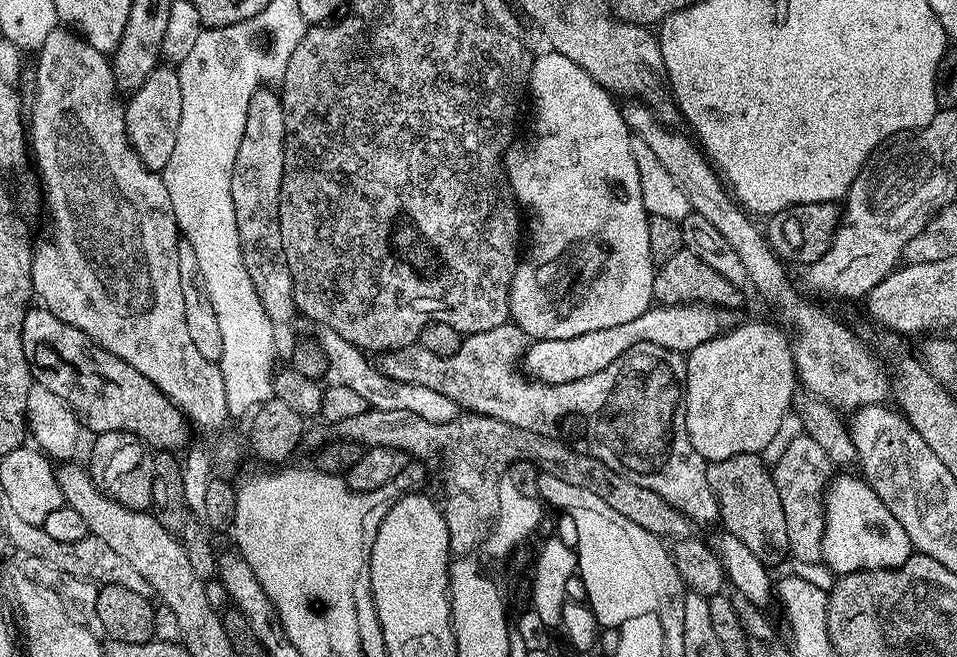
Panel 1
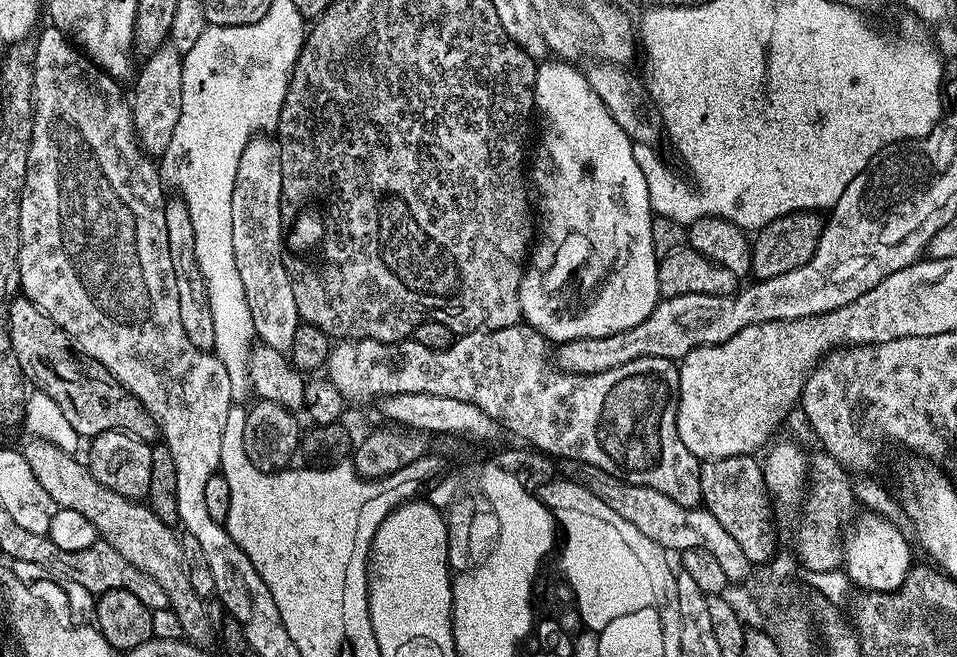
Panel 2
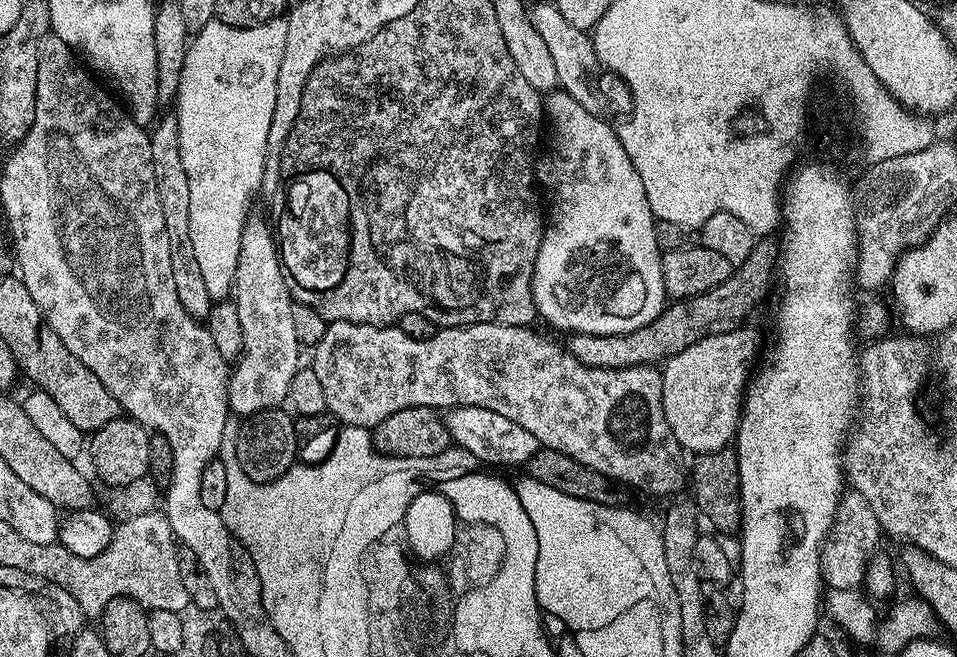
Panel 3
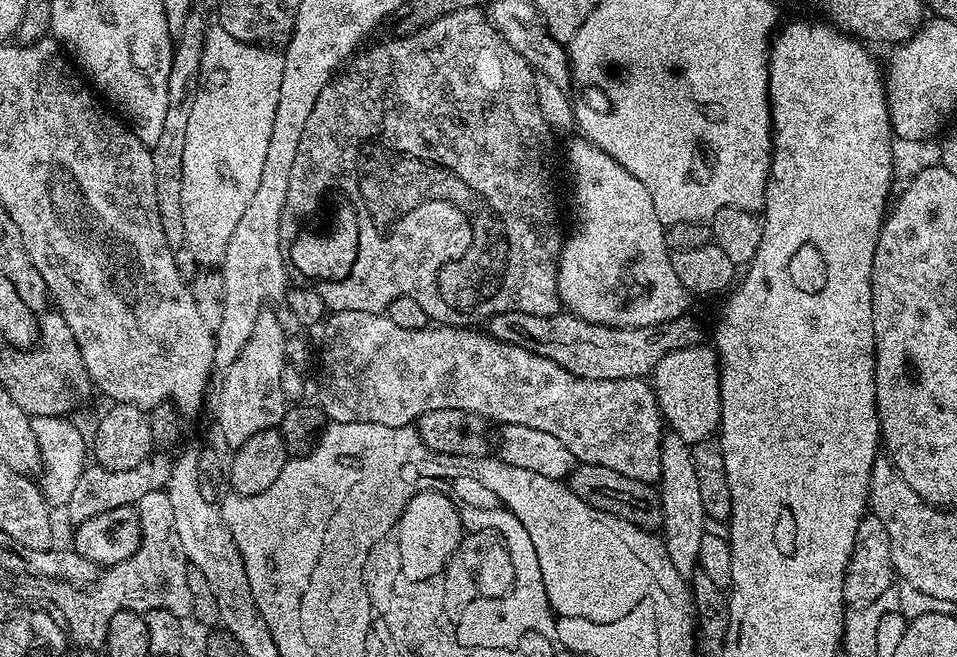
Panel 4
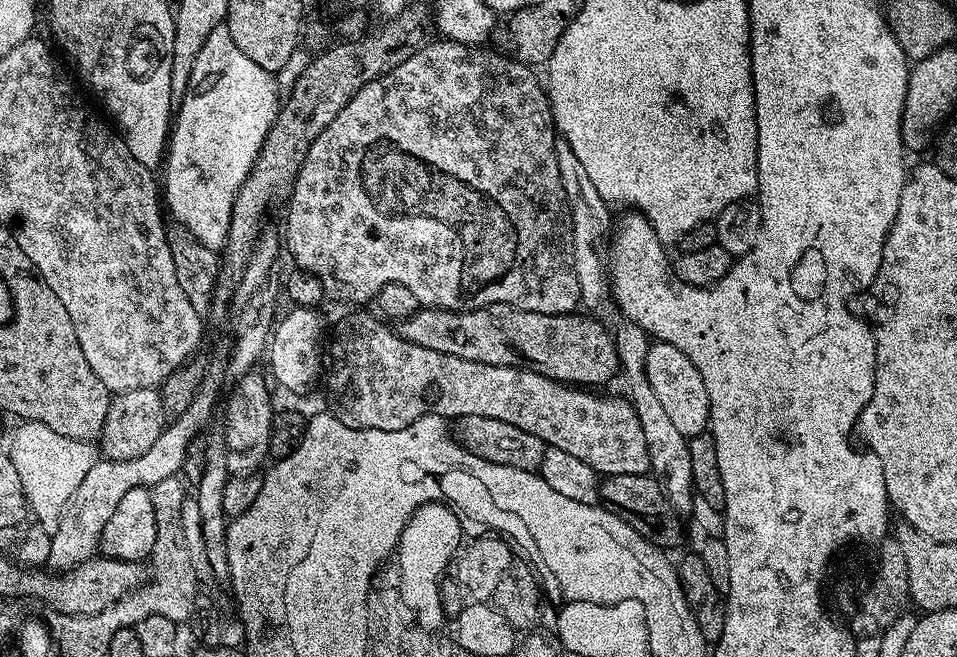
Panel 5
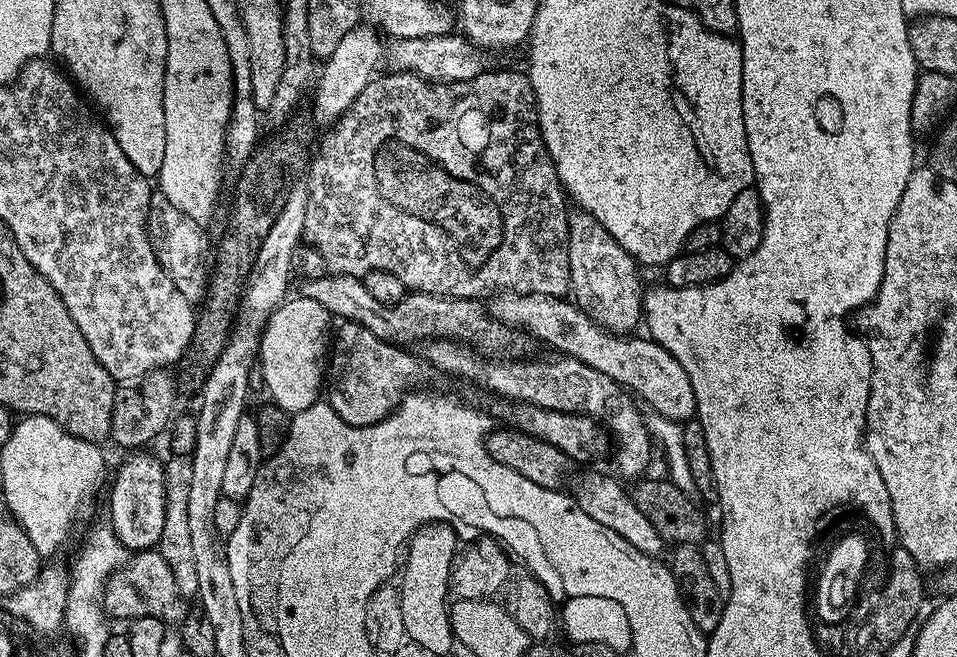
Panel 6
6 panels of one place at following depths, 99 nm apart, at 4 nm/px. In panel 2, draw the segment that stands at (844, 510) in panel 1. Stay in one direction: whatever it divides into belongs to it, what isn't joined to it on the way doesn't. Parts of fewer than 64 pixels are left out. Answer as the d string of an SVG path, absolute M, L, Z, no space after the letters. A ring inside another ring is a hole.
M864 514L855 521L844 546L843 567L857 589L869 592L893 592L906 582L914 567L913 547L881 516ZM864 516L864 517L863 517Z

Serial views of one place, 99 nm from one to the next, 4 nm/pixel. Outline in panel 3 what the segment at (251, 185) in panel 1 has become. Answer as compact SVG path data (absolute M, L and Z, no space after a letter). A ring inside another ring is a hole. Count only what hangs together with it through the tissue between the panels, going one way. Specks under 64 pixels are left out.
M254 218L245 223L240 234L234 301L242 328L242 351L228 377L228 407L235 415L237 412L240 418L247 418L262 410L281 407L289 399L291 379L302 364L300 361L302 346L298 342L298 334L294 334L294 317L290 315L294 301L286 286L284 265L280 263L278 240L271 227L267 228L266 225L259 224Z

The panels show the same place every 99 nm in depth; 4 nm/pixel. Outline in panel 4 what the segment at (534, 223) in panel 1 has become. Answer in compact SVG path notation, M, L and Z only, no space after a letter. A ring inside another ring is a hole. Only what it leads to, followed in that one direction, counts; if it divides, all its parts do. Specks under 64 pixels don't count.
M577 138L568 148L568 172L572 175L572 233L569 231L564 237L564 244L560 247L560 265L556 267L556 289L560 295L560 303L571 315L582 318L586 322L605 324L615 328L637 328L638 326L654 326L667 320L673 320L685 315L689 311L688 300L690 293L678 282L678 274L674 274L674 266L666 242L664 241L665 224L654 214L654 202L650 198L650 190L638 182L624 167L610 154L606 154L591 140Z

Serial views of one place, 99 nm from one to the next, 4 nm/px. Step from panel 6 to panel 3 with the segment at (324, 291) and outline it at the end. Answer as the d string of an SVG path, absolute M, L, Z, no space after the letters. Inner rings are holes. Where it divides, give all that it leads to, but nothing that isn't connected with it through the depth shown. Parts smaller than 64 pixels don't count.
M768 238L761 239L750 250L746 262L735 265L732 276L706 294L698 294L689 300L672 300L664 313L654 322L642 326L624 336L595 336L573 332L567 337L566 347L570 355L578 362L591 368L629 368L643 364L659 365L674 354L686 350L688 344L698 342L707 336L729 332L741 327L748 311L768 292L768 286L774 280L778 268L778 248Z

